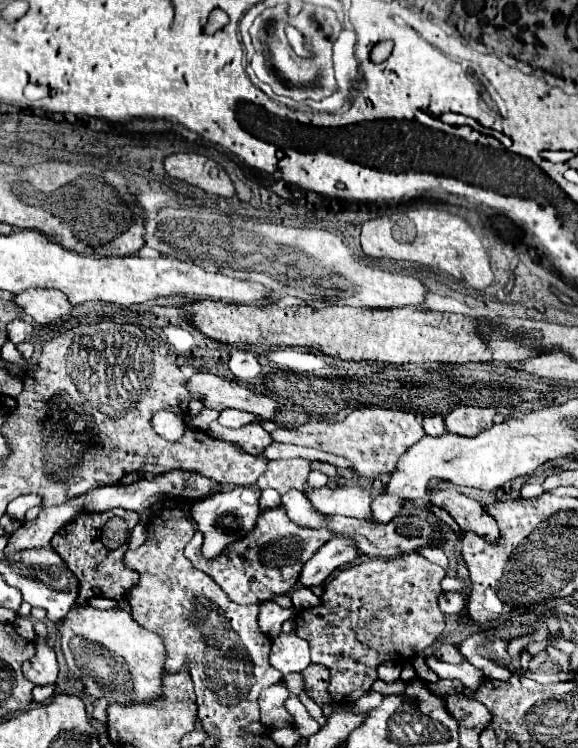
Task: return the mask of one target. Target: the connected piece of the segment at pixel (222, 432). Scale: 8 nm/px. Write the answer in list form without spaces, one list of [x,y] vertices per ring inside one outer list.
[[[211,424],[207,432],[215,438],[223,438],[223,440],[239,444],[239,448],[243,448],[245,452],[249,452],[253,456],[261,456],[265,452],[265,448],[273,442],[271,434],[265,432],[259,424],[247,424],[237,430],[229,430],[219,424]]]

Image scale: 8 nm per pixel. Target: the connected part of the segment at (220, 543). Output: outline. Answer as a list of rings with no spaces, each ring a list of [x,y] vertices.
[[[237,486],[193,502],[193,506],[189,508],[189,514],[197,524],[199,532],[203,534],[203,548],[201,548],[203,556],[215,558],[227,552],[235,540],[243,538],[247,532],[251,532],[251,528],[255,528],[255,520],[259,516],[259,496],[261,496],[261,490],[257,486],[249,486],[249,488]]]

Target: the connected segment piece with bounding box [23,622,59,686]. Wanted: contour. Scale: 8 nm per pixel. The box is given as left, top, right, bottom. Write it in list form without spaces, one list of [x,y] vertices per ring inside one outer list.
[[[35,622],[35,656],[23,662],[23,674],[37,686],[53,684],[59,676],[57,656],[47,644],[47,628],[43,622]]]

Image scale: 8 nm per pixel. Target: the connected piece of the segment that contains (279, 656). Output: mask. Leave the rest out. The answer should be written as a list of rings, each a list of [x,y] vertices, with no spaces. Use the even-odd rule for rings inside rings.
[[[279,634],[273,640],[269,662],[281,674],[301,672],[303,668],[307,668],[311,664],[309,644],[305,640],[301,640],[297,634]]]

